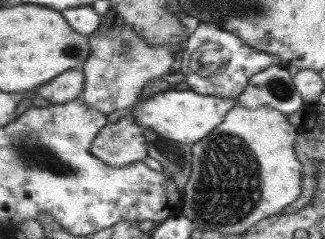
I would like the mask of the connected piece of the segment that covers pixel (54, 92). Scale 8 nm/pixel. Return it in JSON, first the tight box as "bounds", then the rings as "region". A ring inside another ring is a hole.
{"bounds":[35,68,85,105],"region":[[[82,68],[70,69],[62,78],[47,82],[46,86],[38,86],[35,91],[50,105],[66,104],[77,100],[85,90],[85,73]]]}

